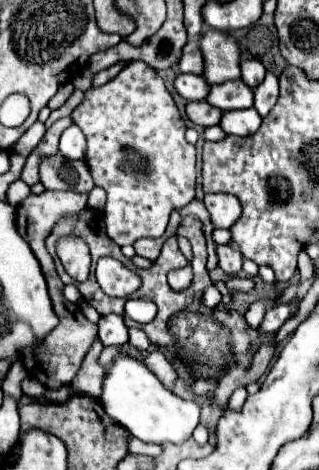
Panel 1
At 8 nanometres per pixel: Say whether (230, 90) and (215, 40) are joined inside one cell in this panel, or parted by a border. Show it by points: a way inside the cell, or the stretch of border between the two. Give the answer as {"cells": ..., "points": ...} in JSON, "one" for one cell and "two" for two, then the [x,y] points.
{"cells":"two","points":[[210,85],[225,83],[225,81],[234,81],[237,79],[241,80]]}

